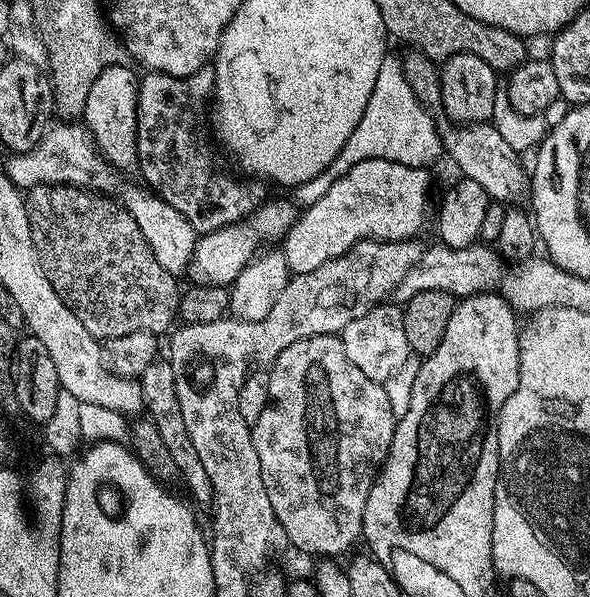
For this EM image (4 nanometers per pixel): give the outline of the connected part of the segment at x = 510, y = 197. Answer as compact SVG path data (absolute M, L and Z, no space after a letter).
M491 122L470 123L467 125L448 125L442 131L444 149L447 158L456 162L459 174L470 181L478 181L486 189L489 200L499 201L505 205L516 205L520 198L530 191L530 175L520 164L521 156L510 149L506 137L502 137L499 126Z

